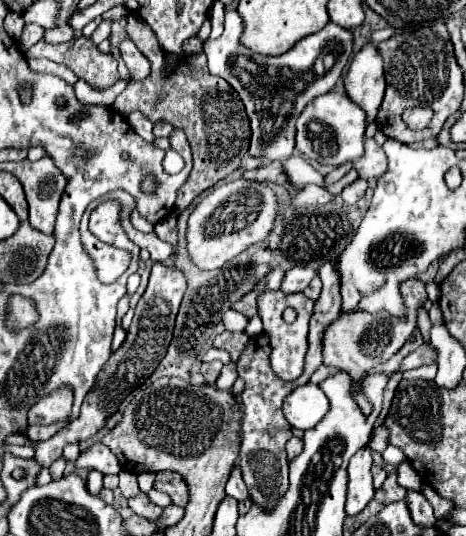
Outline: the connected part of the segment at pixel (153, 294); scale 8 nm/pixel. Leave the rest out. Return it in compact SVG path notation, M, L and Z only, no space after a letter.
M154 264L152 266L152 274L150 274L150 282L146 292L142 294L132 324L128 328L126 340L122 342L122 346L112 352L112 356L108 358L108 362L104 364L102 372L98 372L98 380L96 386L90 388L90 392L86 394L84 402L82 402L82 412L76 420L70 420L68 426L54 434L52 438L48 438L46 442L36 442L34 450L36 450L36 460L42 464L42 468L50 468L50 464L62 456L62 448L66 444L72 442L82 442L92 438L100 428L104 428L106 420L118 410L120 402L140 384L144 384L148 380L148 376L158 368L158 364L162 362L162 358L166 356L168 344L172 340L172 330L174 330L174 320L178 314L178 306L180 300L184 296L186 290L186 278L184 274L174 268L174 266L164 266L164 264Z

